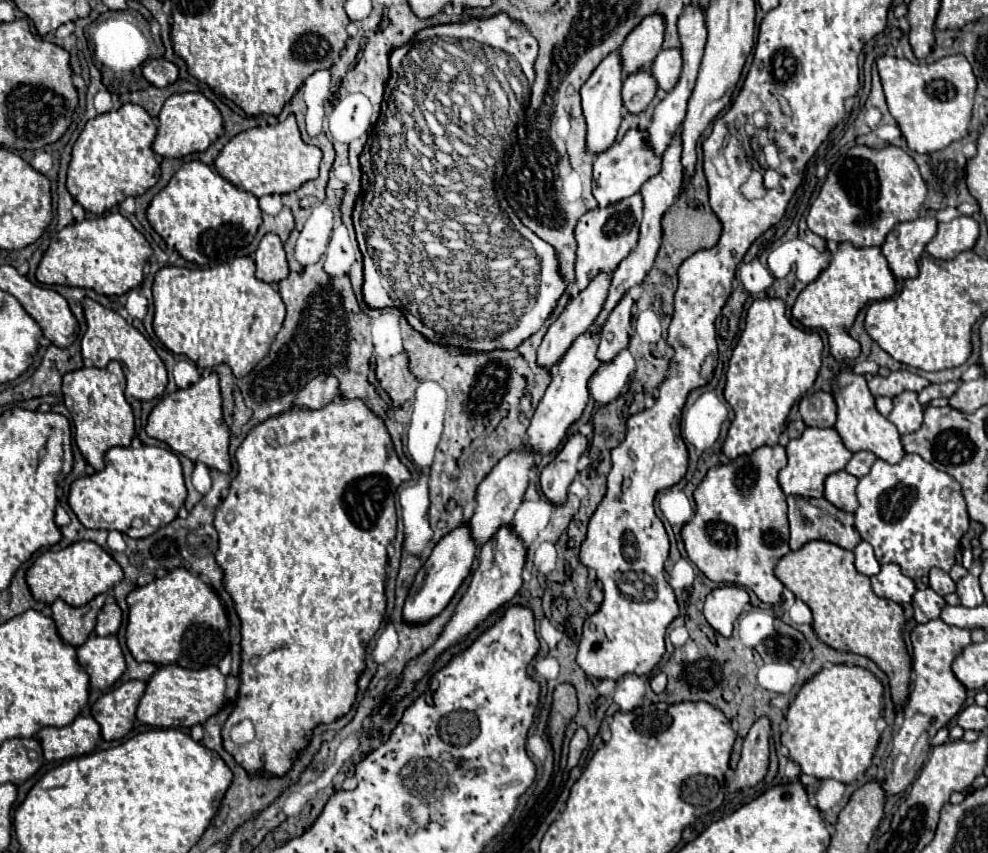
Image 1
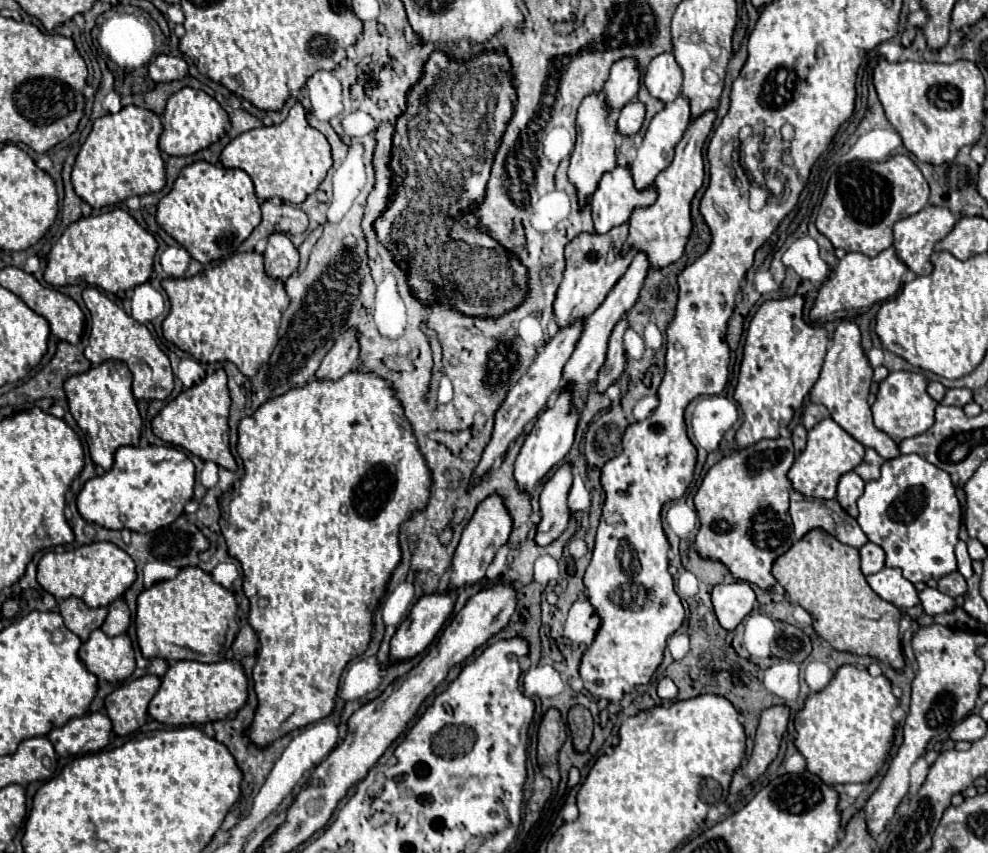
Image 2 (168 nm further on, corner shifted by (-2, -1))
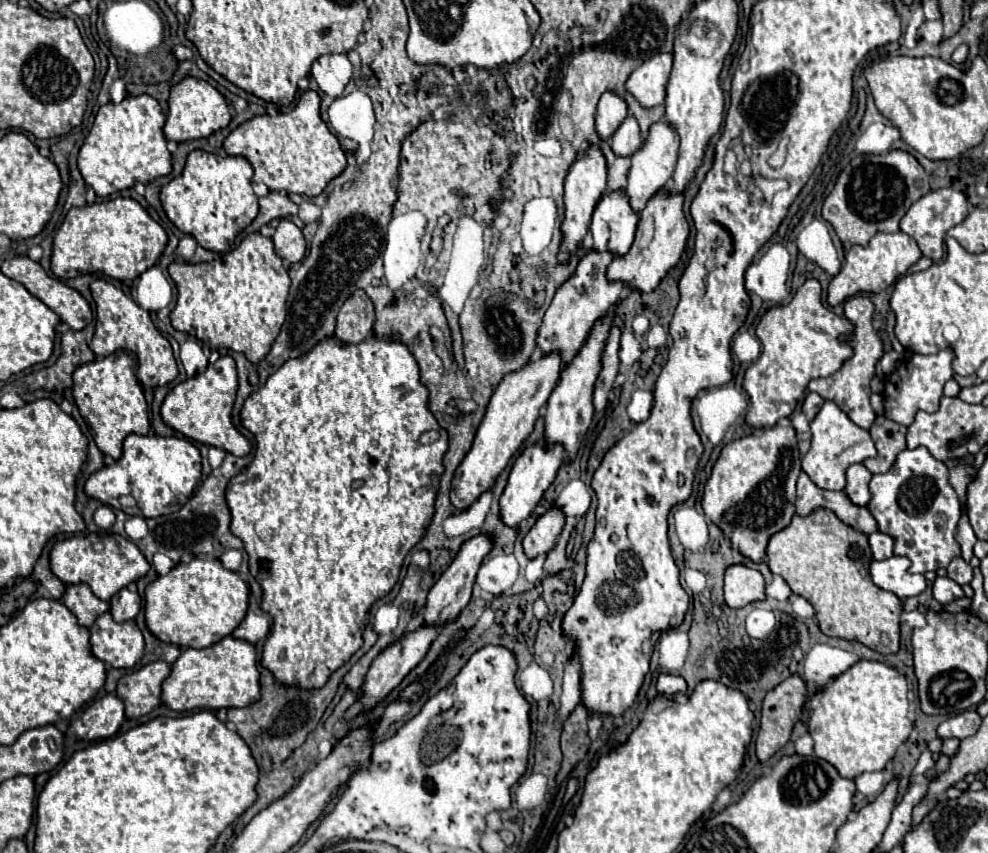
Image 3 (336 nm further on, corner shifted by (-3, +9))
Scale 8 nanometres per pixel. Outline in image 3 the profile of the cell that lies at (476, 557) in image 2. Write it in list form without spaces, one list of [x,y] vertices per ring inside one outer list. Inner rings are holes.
[[[477,534],[461,544],[461,550],[457,552],[457,556],[449,564],[449,568],[441,574],[441,578],[429,590],[427,604],[425,604],[425,624],[443,626],[447,620],[455,618],[461,612],[461,608],[471,600],[471,590],[475,584],[477,570],[481,568],[483,558],[491,552],[491,548],[493,548],[493,538],[489,534]]]

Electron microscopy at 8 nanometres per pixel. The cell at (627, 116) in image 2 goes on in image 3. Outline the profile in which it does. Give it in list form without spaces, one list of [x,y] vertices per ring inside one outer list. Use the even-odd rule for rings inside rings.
[[[629,114],[611,136],[611,148],[617,156],[631,156],[631,152],[635,152],[639,146],[641,146],[639,124],[637,118]]]

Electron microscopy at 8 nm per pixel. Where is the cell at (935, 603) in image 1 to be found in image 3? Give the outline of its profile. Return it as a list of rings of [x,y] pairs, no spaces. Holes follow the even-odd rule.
[[[935,578],[935,582],[933,582],[933,598],[939,604],[947,604],[947,602],[953,602],[957,598],[963,598],[963,590],[951,578]]]

